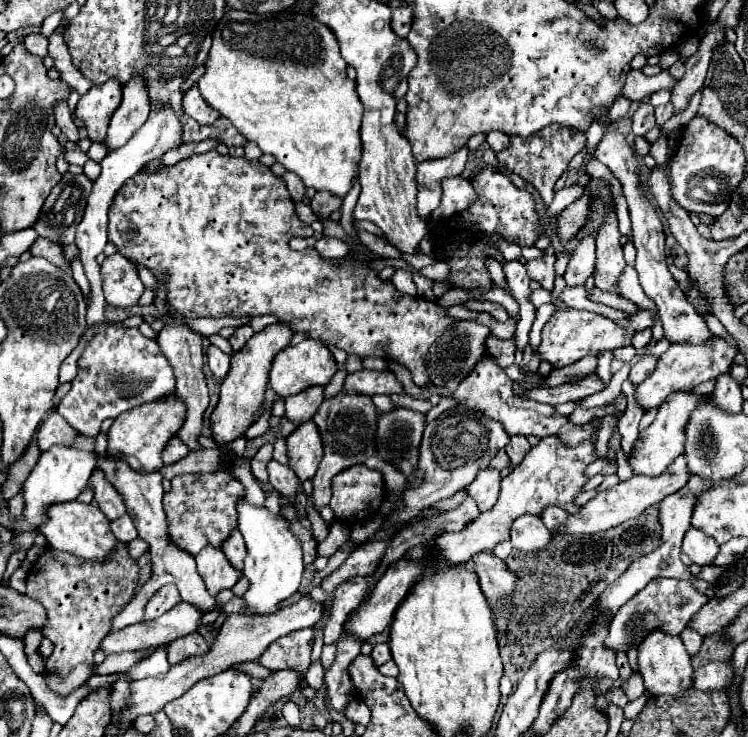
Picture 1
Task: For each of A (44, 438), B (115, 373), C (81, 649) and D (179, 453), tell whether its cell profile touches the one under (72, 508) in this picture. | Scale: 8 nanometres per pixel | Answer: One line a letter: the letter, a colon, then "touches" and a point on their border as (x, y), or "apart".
A: apart
B: apart
C: touches (80, 556)
D: apart

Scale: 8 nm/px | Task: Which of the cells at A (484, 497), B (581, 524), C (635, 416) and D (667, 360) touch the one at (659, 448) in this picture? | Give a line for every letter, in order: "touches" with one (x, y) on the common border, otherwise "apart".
A: apart
B: touches (662, 472)
C: touches (634, 444)
D: touches (670, 395)

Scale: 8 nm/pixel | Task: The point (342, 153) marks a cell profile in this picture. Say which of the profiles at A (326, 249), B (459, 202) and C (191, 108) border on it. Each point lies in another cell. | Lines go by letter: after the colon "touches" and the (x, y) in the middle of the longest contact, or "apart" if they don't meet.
A: apart
B: apart
C: touches (207, 102)

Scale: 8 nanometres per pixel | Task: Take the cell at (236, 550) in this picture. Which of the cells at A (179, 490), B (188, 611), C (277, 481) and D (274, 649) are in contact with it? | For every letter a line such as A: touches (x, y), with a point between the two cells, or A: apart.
A: touches (227, 537)
B: apart
C: apart
D: apart

